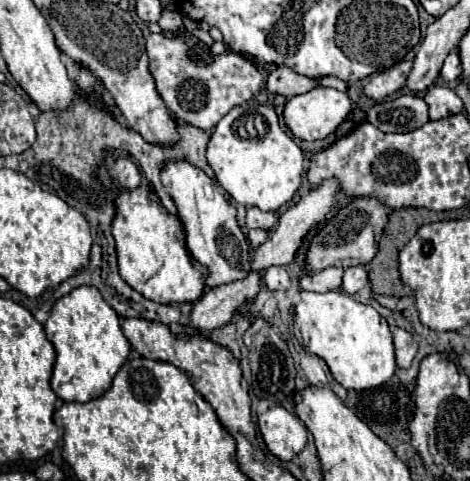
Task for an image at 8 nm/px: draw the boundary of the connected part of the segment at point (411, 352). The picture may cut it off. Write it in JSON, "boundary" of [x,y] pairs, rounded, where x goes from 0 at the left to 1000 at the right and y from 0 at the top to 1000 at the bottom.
{"boundary":[[[836,680],[832,684],[836,705],[840,705],[840,742],[845,742],[845,763],[853,767],[870,767],[874,751],[887,734],[887,709],[879,705],[874,692],[866,692],[862,684]]]}

